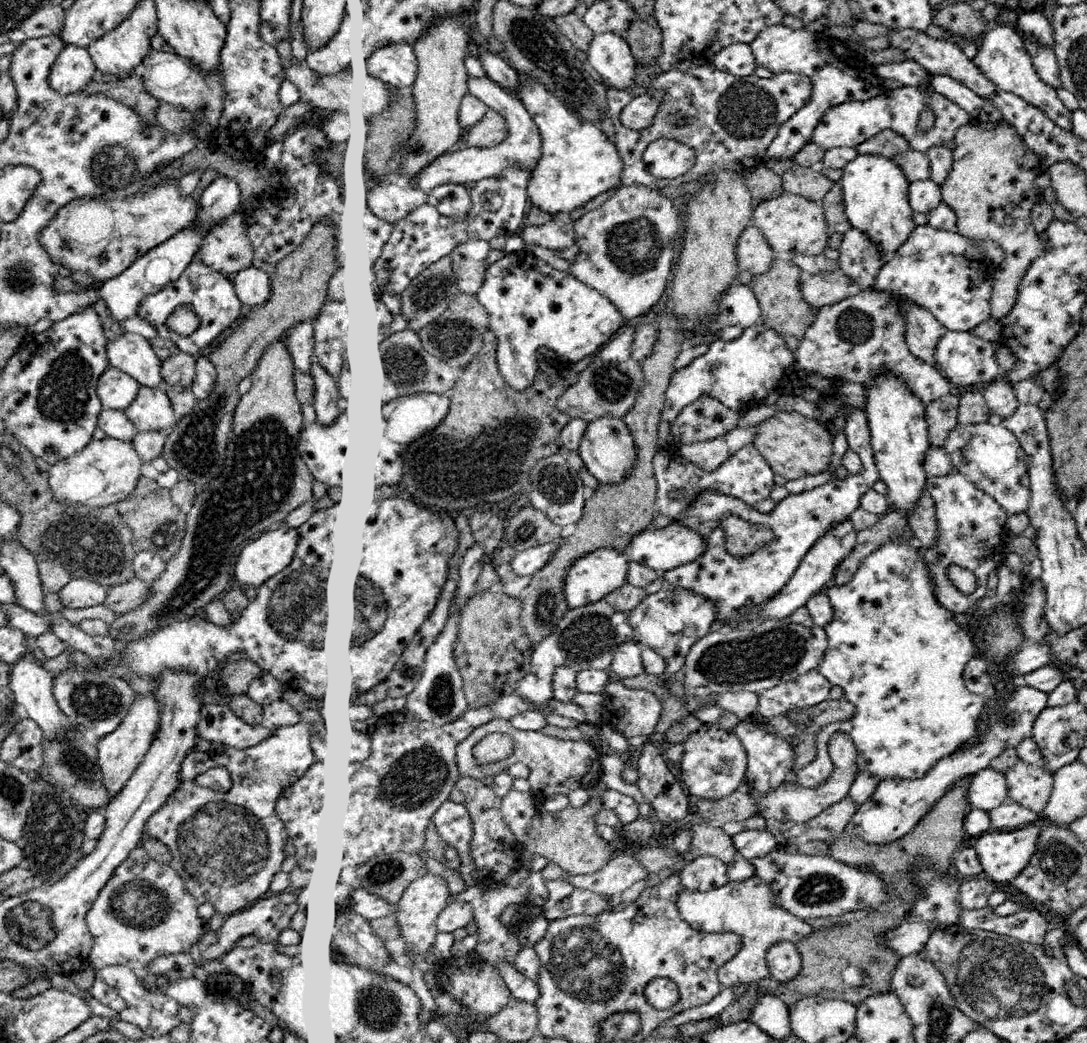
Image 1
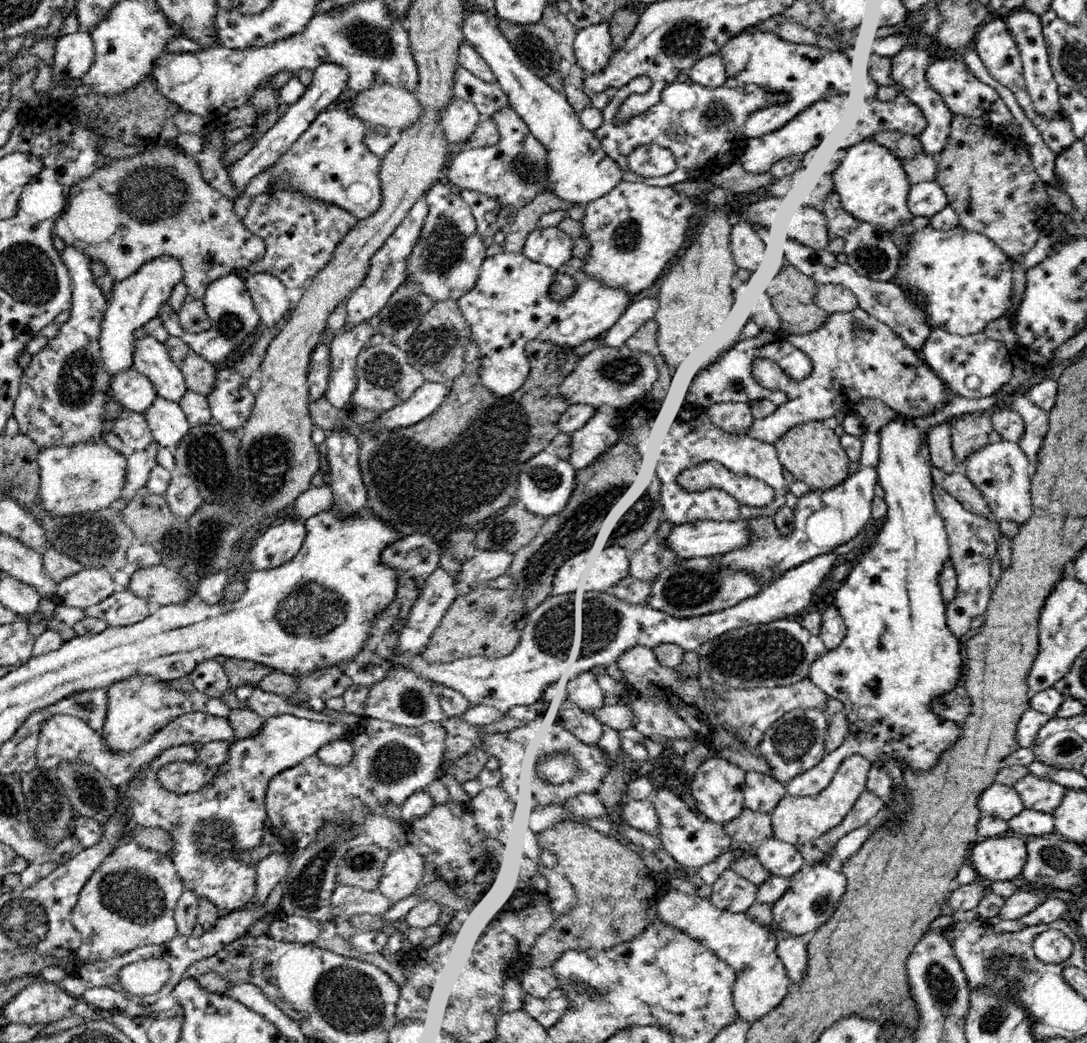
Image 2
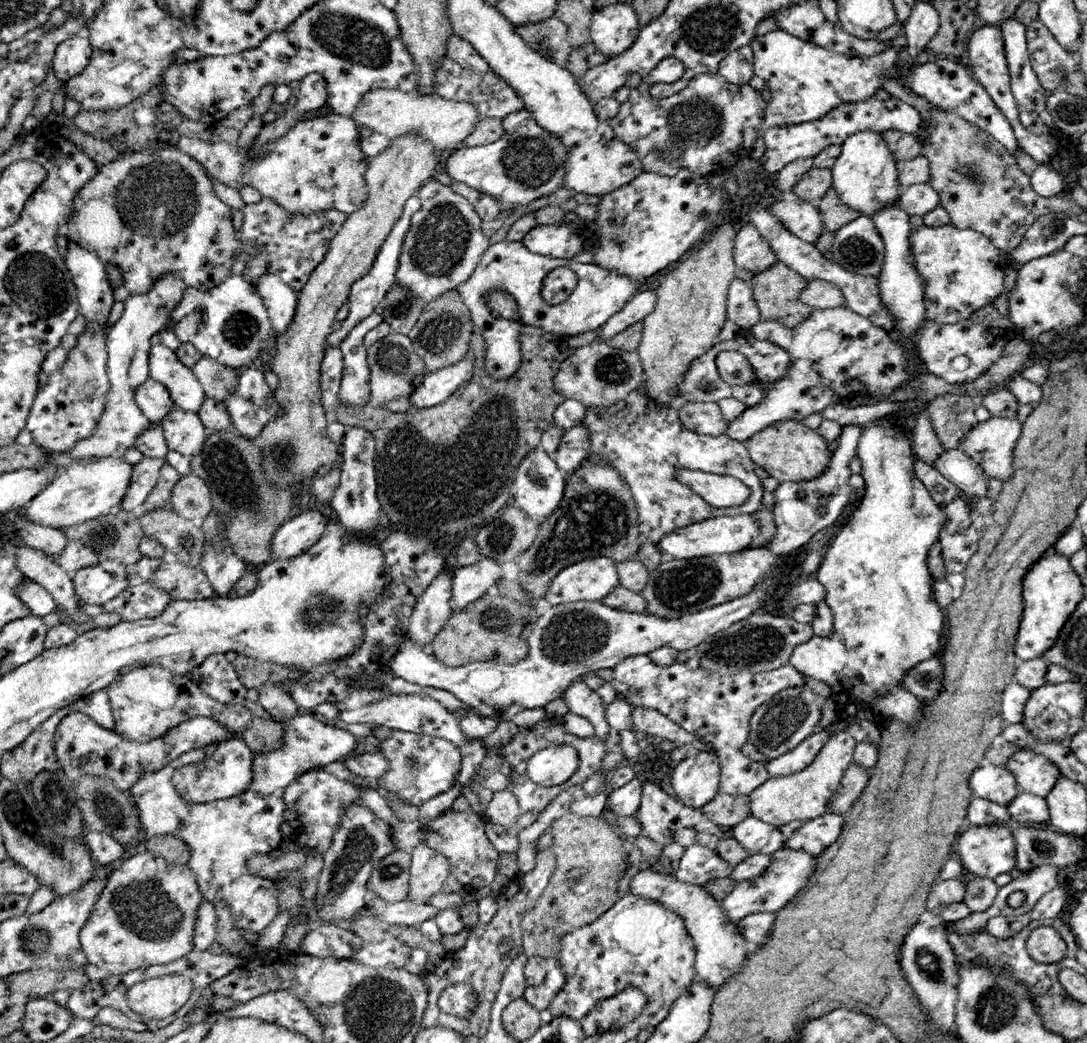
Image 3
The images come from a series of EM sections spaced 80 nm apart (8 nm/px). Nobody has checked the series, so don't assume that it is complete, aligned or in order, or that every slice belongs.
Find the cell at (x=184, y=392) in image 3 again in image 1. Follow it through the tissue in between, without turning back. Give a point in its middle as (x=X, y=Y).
(x=134, y=354)

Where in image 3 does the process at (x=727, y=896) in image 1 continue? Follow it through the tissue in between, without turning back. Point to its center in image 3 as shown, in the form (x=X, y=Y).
(x=722, y=952)

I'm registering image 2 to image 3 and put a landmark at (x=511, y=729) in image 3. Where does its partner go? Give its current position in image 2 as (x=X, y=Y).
(x=501, y=722)

